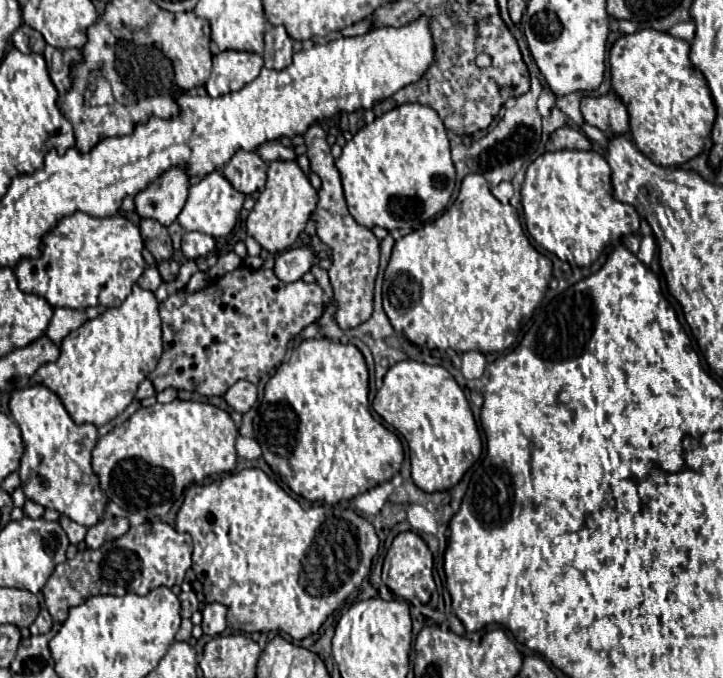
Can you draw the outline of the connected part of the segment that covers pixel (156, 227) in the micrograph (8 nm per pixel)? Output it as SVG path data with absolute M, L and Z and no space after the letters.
M143 219L141 221L141 237L145 241L145 247L151 251L155 263L171 259L173 247L171 247L171 239L169 239L169 233L167 233L167 227L163 227L157 221Z

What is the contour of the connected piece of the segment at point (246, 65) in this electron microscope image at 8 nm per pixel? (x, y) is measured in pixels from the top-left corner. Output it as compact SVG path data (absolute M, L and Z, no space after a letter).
M221 51L213 57L213 69L205 89L210 97L239 91L253 81L263 67L263 57L247 51Z

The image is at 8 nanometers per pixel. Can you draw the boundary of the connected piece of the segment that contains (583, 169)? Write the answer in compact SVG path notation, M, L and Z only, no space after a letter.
M555 151L537 157L527 167L521 205L529 235L543 249L577 267L589 267L605 245L639 231L635 207L613 197L609 163L597 151Z

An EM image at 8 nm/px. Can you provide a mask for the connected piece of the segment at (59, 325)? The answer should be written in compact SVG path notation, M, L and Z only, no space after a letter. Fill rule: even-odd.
M57 307L45 335L47 335L53 343L61 343L63 337L67 337L73 329L81 327L85 321L95 319L101 311L105 311L105 307L87 307L87 309Z

